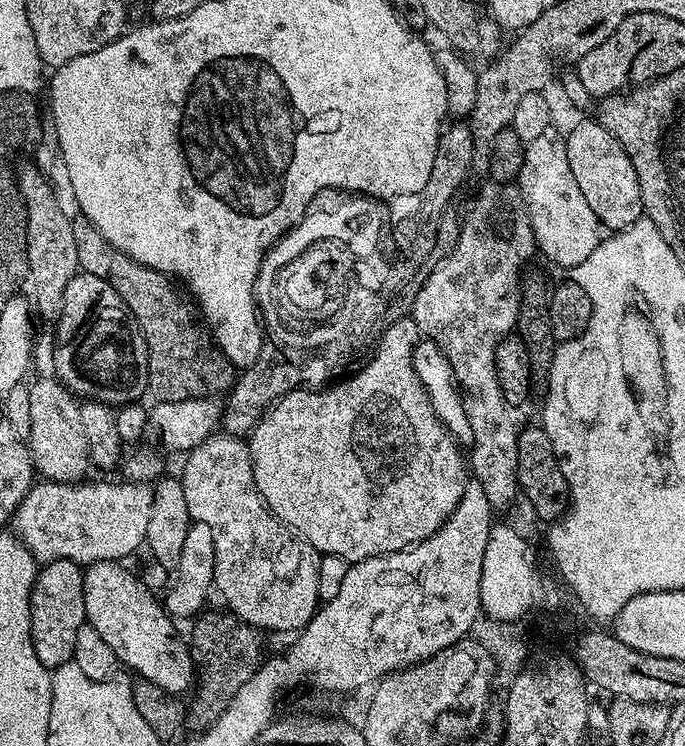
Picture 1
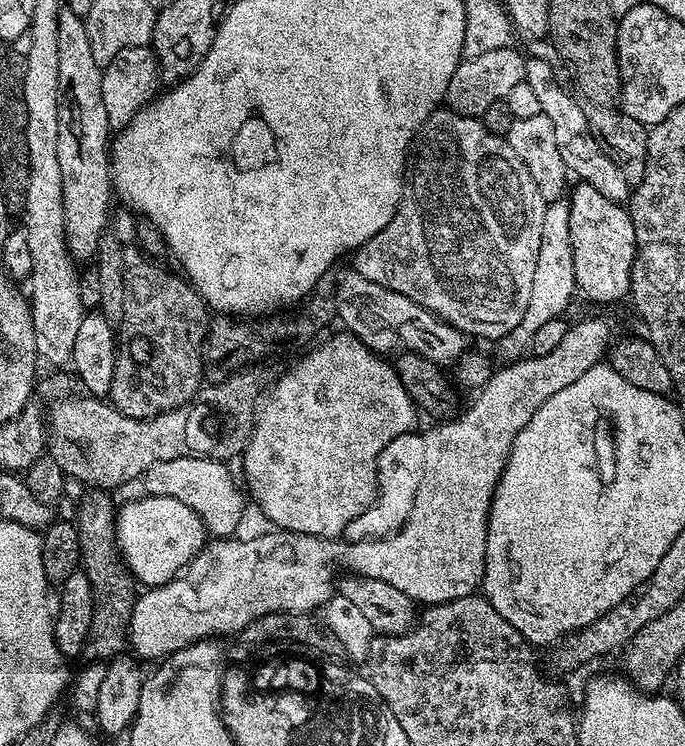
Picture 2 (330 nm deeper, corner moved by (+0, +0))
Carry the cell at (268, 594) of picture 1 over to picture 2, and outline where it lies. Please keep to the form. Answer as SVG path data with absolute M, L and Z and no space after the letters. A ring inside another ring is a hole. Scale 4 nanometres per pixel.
M201 456L174 458L170 462L158 462L150 466L150 470L142 477L142 484L148 487L145 489L149 496L178 498L178 502L190 506L190 510L194 510L194 514L202 518L205 529L213 537L228 538L235 533L232 531L239 526L240 519L244 516L245 496L238 480L236 485L236 480L228 467L223 460L211 460Z

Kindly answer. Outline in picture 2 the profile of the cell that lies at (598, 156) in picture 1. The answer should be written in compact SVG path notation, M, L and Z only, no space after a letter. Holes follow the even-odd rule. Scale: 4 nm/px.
M577 183L570 192L570 246L574 254L577 289L598 304L612 304L632 290L632 267L636 257L634 222L623 203L606 198L594 186Z

